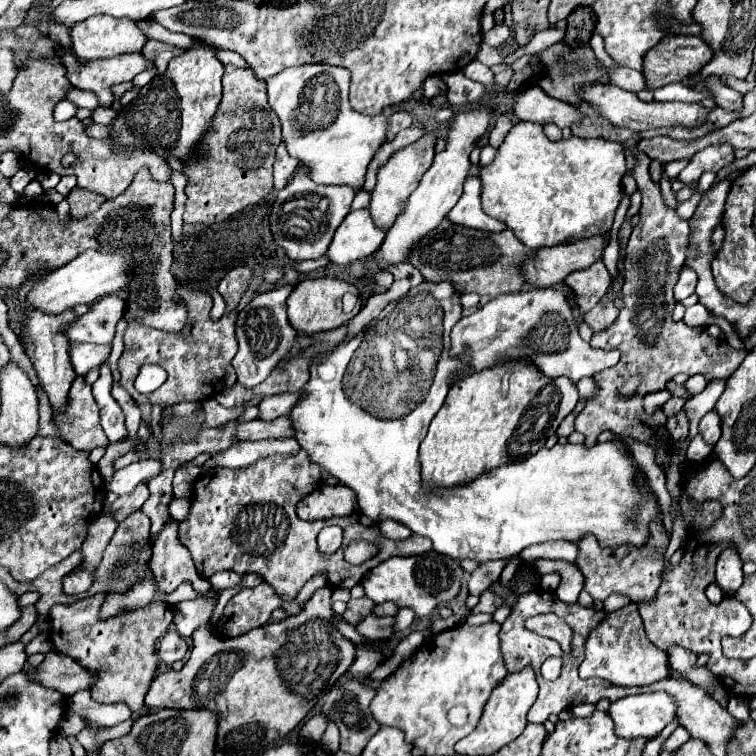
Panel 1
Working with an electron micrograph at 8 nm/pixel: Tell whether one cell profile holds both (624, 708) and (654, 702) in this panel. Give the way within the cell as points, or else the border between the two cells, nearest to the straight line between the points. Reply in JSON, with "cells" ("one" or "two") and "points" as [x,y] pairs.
{"cells":"one","points":[[639,703]]}

